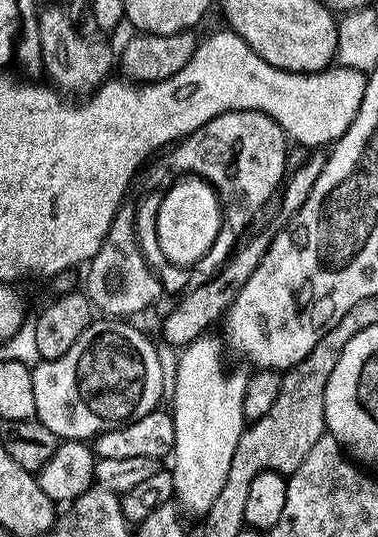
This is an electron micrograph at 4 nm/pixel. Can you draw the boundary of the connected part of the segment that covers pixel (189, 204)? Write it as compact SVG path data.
M175 181L169 187L172 188L167 188L167 201L164 201L159 209L160 224L155 224L154 230L165 244L180 242L180 247L167 252L166 259L177 268L188 269L192 267L191 263L198 262L211 247L217 246L218 233L222 233L222 227L226 226L224 207L220 211L220 203L216 203L212 197L216 193L210 193L200 183Z

